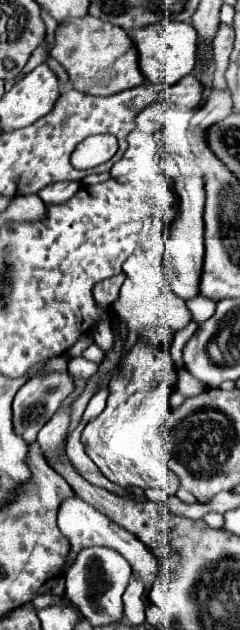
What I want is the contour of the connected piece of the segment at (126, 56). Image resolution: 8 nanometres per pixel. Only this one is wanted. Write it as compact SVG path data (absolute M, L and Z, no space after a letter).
M93 16L81 18L81 22L65 22L65 26L59 26L51 56L67 70L71 84L85 94L109 96L145 82L139 70L137 50L127 32L109 22L103 22L101 28L93 30Z

